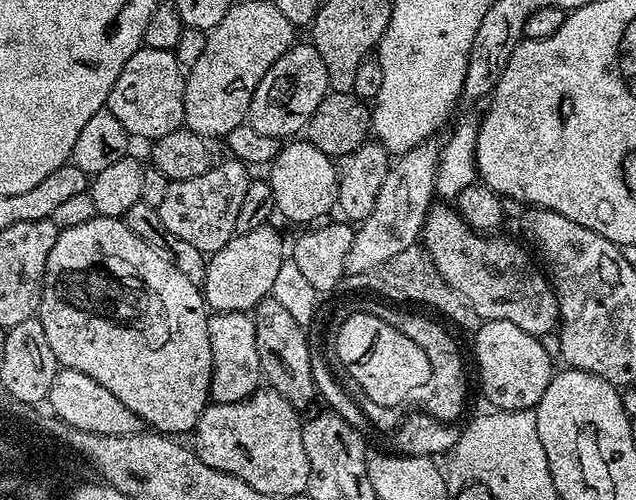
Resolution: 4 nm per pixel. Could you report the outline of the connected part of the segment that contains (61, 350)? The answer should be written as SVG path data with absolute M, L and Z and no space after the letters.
M97 215L90 218L90 222L59 229L56 241L45 260L44 279L40 282L38 293L38 319L42 330L46 330L46 342L50 342L50 350L54 350L54 358L60 368L73 368L94 378L99 384L106 386L106 390L110 390L134 415L139 416L145 425L151 426L161 434L191 433L195 429L196 421L210 403L212 387L212 351L208 337L210 309L204 303L204 294L197 281L186 278L186 274L182 274L182 270L178 270L178 266L174 266L163 251L160 253L155 250L160 251L149 241L143 240L133 228L129 228L123 219L114 216Z

